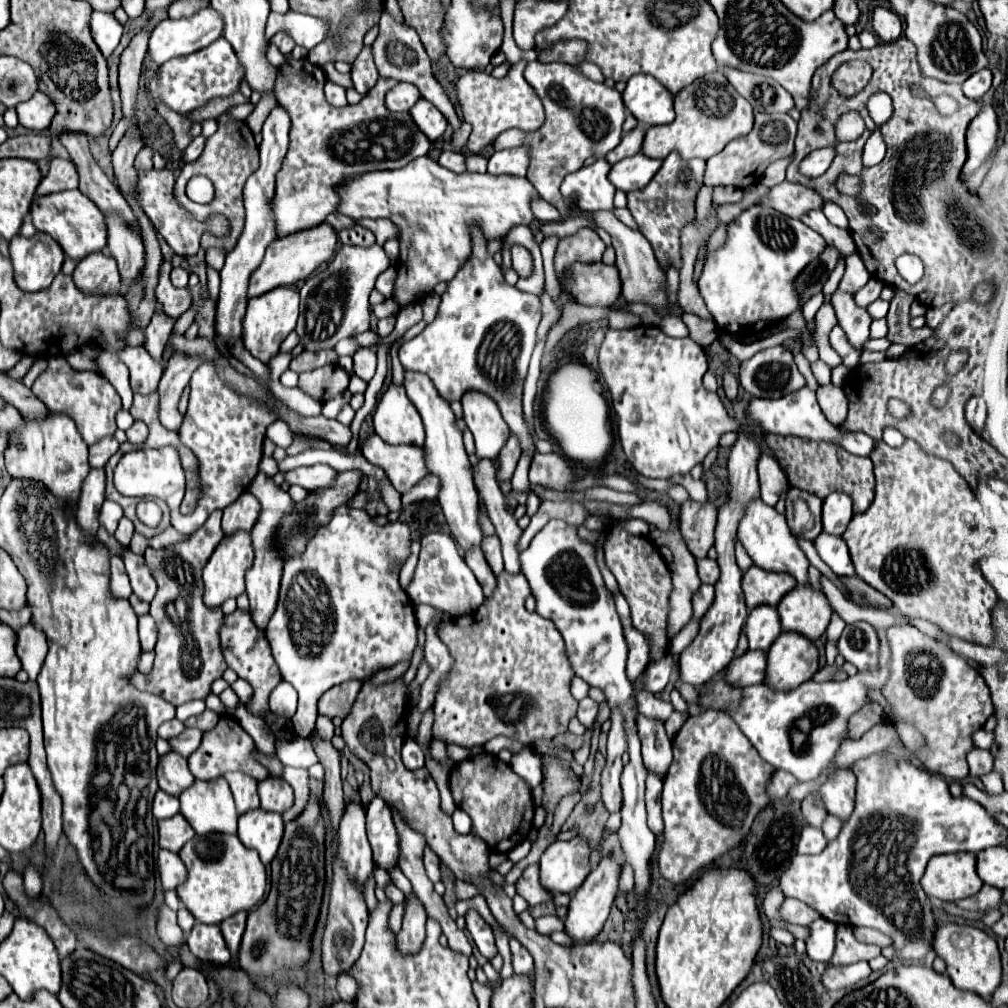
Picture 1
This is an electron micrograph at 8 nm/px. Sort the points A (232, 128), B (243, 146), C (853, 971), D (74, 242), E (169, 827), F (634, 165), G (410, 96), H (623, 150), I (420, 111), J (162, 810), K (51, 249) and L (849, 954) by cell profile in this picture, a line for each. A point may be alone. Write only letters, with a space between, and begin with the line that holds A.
A B
C
D
E
F
G
H
I
J
K
L

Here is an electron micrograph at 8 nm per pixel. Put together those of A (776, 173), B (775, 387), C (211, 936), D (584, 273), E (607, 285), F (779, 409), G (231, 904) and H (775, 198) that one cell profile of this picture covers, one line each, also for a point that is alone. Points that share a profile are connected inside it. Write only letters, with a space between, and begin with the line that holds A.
A
B
C
D E
F
G
H

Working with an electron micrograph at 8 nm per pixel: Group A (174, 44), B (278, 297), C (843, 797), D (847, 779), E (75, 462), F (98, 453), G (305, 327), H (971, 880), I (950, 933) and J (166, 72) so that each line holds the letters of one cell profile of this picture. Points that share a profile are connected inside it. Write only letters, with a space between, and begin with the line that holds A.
A
B
C D
E
F
G
H
I
J

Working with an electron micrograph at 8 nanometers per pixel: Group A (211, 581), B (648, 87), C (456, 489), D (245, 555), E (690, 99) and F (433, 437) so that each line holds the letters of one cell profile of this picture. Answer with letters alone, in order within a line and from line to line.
A D
B
C F
E

